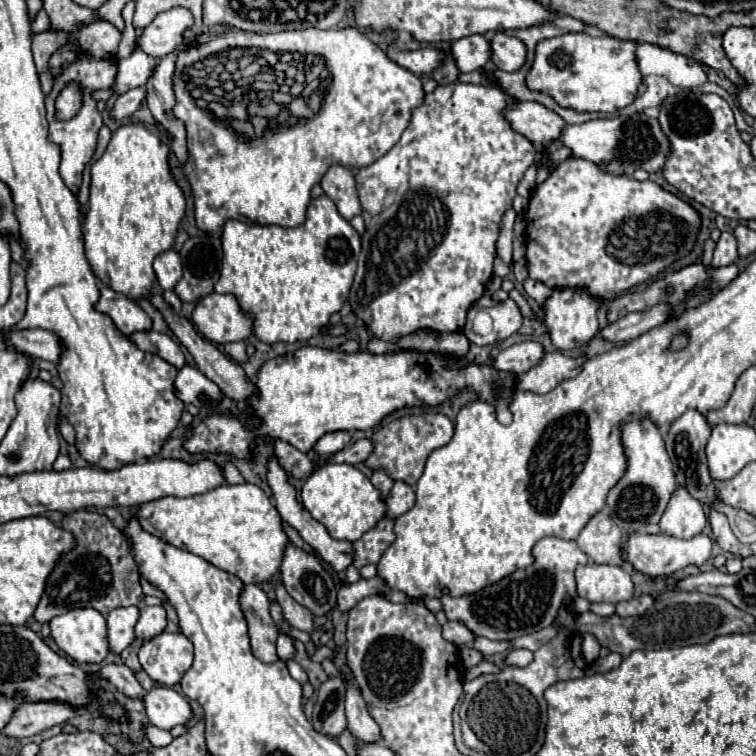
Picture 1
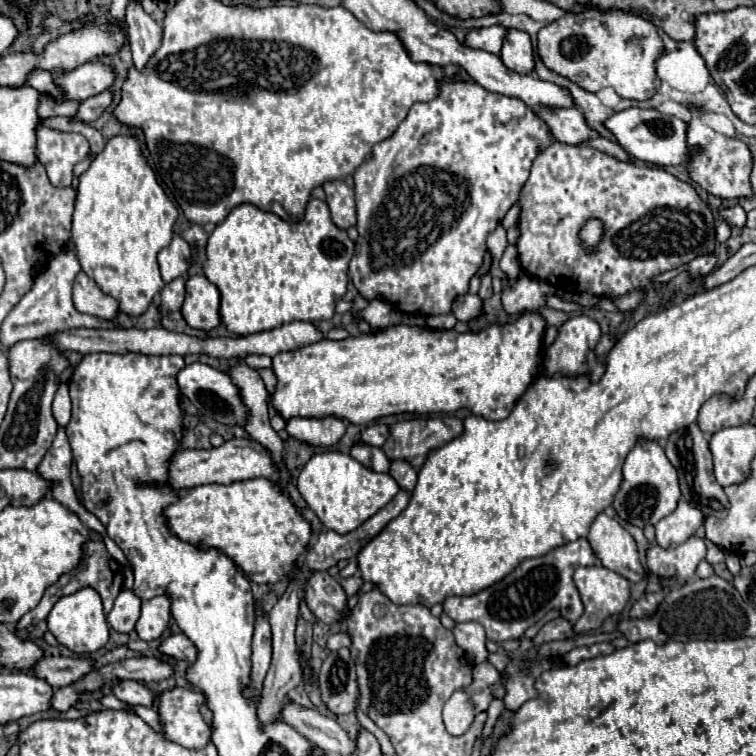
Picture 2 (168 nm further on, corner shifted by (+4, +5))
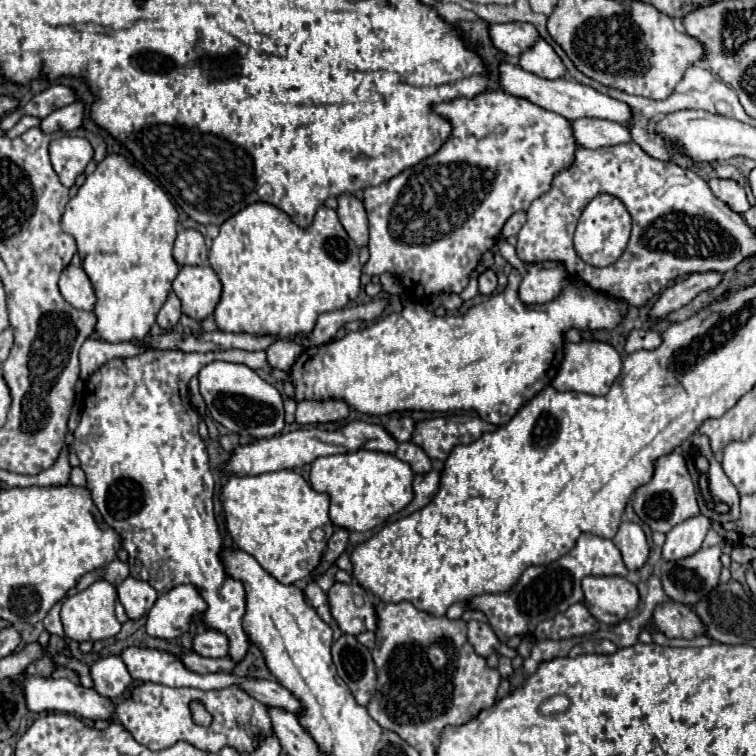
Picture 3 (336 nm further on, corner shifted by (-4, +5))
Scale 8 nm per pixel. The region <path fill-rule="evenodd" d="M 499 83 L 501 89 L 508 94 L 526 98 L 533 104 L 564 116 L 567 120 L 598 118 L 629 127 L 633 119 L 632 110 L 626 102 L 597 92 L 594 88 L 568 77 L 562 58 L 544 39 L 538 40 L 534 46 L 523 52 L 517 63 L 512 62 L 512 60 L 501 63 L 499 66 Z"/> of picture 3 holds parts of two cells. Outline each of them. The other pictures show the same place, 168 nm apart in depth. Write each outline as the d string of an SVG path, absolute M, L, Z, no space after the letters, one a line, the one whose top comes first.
M544 39L538 40L534 46L523 52L517 64L540 78L556 80L568 76L562 58Z
M512 60L500 64L499 83L501 89L508 92L508 94L526 98L533 104L564 116L567 120L576 121L582 118L598 118L629 127L633 119L632 110L626 102L597 92L594 88L572 80L568 76L557 78L556 80L540 78L540 76L536 76L532 72L527 72L527 70L524 70L516 62L512 62Z

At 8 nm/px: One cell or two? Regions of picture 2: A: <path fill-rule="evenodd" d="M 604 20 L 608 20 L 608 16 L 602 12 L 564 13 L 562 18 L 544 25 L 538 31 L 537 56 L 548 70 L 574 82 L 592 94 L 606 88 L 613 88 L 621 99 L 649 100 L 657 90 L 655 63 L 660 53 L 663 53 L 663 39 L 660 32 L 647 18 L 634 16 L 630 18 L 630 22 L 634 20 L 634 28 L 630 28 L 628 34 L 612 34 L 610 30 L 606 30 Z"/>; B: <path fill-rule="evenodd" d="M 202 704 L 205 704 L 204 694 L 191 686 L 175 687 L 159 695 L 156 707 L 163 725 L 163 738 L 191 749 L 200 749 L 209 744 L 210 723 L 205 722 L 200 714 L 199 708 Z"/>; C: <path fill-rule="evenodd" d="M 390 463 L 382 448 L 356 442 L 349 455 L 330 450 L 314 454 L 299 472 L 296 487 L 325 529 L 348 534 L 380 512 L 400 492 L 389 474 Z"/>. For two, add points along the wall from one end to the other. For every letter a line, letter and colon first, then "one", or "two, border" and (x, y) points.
A: one
B: one
C: two, border (348, 455), (351, 455), (369, 469), (388, 473)

